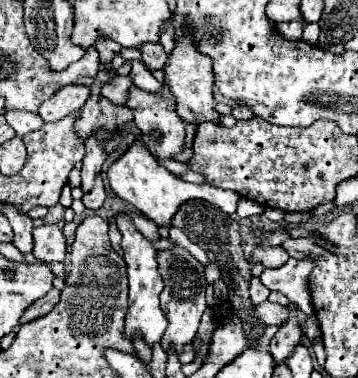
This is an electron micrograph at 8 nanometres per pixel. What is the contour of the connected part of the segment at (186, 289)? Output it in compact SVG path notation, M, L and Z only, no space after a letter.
M181 246L159 252L157 260L159 260L159 272L161 272L163 282L165 282L165 288L161 292L161 308L163 308L163 312L167 316L167 322L169 322L169 326L167 326L167 330L165 330L163 338L161 338L161 346L165 348L165 352L169 348L173 348L177 354L181 354L183 346L195 338L201 314L207 308L207 304L205 304L207 282L205 282L205 274L203 274L205 270Z

